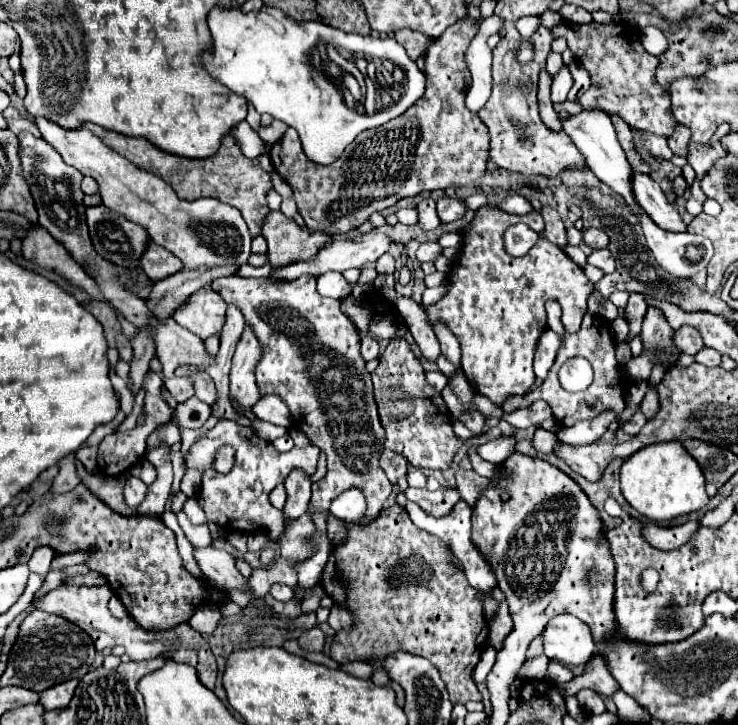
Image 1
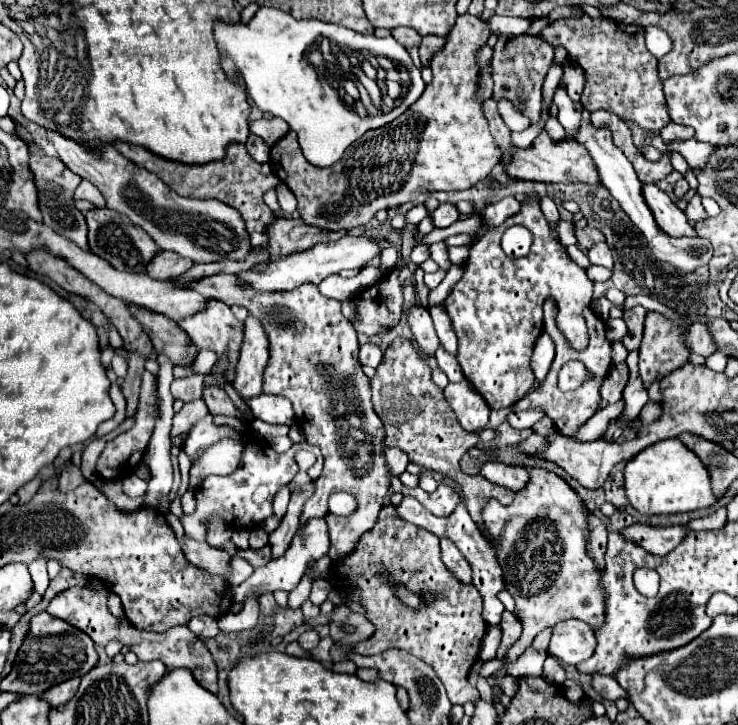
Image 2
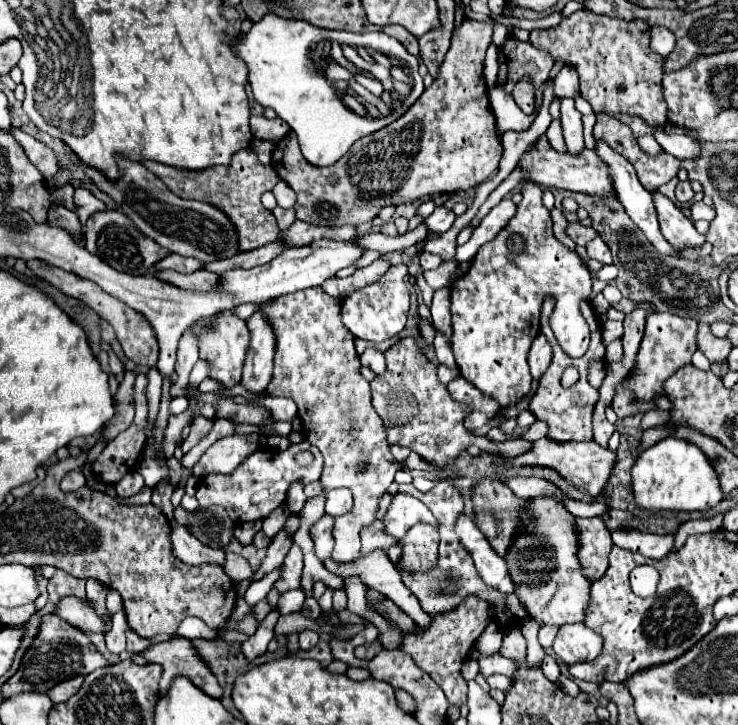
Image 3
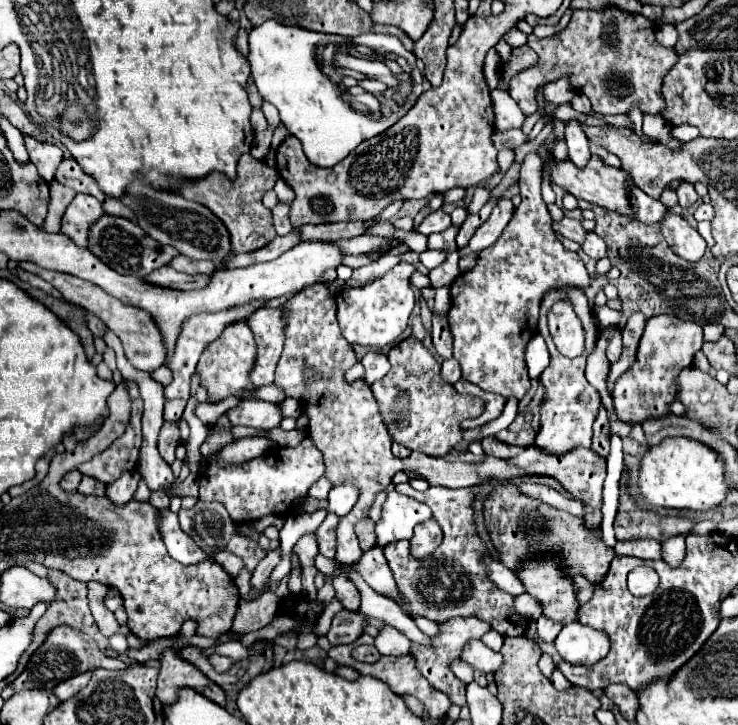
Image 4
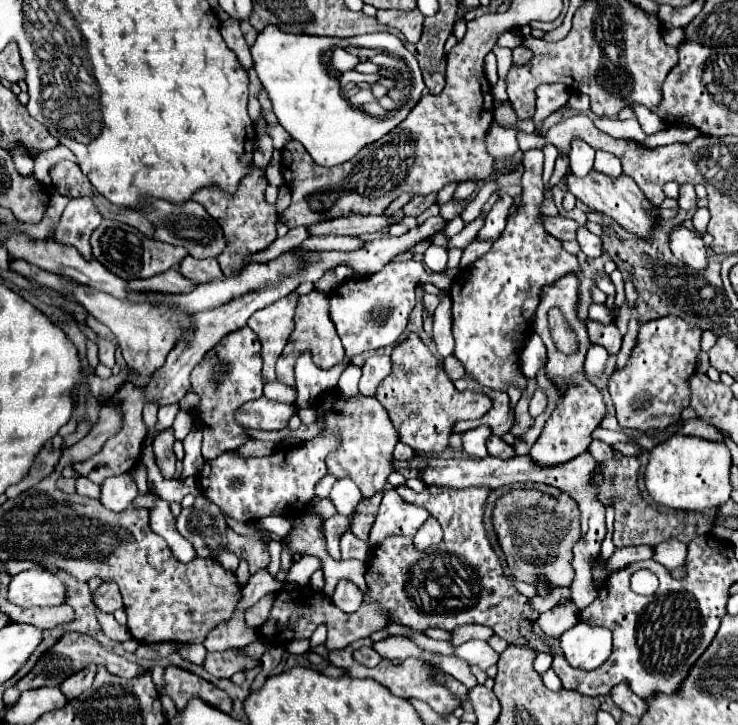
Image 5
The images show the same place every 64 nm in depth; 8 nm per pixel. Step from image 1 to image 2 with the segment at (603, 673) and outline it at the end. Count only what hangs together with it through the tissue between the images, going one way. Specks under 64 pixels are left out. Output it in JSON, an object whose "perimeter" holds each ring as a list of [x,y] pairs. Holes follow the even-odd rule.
{"perimeter":[[[592,674],[592,688],[606,700],[616,700],[620,696],[626,696],[626,692],[620,688],[620,684],[612,676]]]}

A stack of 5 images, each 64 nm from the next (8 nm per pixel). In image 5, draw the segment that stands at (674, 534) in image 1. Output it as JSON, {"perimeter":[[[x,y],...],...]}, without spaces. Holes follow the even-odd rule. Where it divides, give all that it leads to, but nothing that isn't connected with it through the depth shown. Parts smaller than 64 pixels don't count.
{"perimeter":[[[652,546],[616,548],[616,552],[608,558],[608,572],[614,572],[616,568],[622,568],[624,564],[638,562],[638,560],[648,560],[648,558],[654,558],[654,548]]]}

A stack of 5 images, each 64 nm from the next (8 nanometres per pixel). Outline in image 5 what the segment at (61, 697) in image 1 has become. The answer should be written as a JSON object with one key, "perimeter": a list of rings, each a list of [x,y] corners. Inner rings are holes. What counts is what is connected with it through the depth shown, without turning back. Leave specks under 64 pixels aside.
{"perimeter":[[[86,666],[82,672],[76,672],[74,676],[66,678],[62,684],[60,684],[60,690],[62,694],[72,700],[76,696],[80,696],[80,692],[88,690],[92,686],[92,678],[96,674],[96,666]]]}

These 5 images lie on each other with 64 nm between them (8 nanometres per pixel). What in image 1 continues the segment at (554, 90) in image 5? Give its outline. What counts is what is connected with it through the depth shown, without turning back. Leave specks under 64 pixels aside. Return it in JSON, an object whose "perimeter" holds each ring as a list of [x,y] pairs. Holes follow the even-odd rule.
{"perimeter":[[[574,60],[574,62],[570,62],[568,64],[570,66],[570,72],[572,72],[572,78],[574,78],[574,86],[572,86],[572,90],[570,90],[570,94],[568,94],[568,100],[578,100],[588,88],[590,88],[590,76],[588,76],[588,70],[578,62],[578,60]]]}

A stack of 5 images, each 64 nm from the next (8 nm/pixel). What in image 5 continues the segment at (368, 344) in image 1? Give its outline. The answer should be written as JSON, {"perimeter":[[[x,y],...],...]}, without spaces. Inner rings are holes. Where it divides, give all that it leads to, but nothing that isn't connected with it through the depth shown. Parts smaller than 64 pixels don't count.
{"perimeter":[[[370,356],[362,366],[360,392],[366,396],[374,396],[376,386],[388,376],[390,368],[392,368],[392,362],[388,356]]]}

